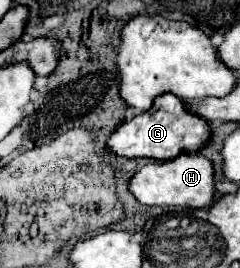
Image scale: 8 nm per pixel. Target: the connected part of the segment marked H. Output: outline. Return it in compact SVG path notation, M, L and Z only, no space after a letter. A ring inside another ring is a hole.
M180 154L174 160L146 164L130 180L130 192L144 206L182 206L182 208L212 206L216 194L214 162L204 158L202 154Z

